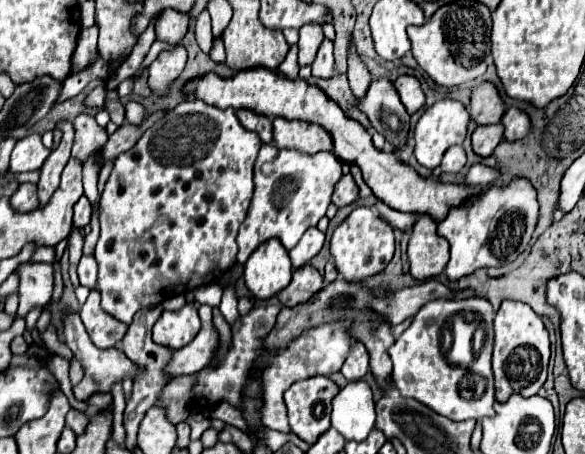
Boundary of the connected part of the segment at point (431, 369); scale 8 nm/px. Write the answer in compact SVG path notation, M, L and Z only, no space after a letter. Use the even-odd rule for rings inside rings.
M469 297L469 299L435 299L419 309L419 313L413 317L413 323L409 329L395 339L395 345L391 347L391 359L393 359L393 385L403 397L411 397L421 401L423 405L429 405L433 411L443 413L445 417L453 421L461 419L483 419L493 413L493 371L491 371L491 349L494 345L493 322L495 311L493 305L485 297ZM457 311L471 311L479 313L483 319L483 331L485 331L485 347L479 351L469 367L457 367L451 365L443 351L441 351L441 327L447 321L449 315Z

